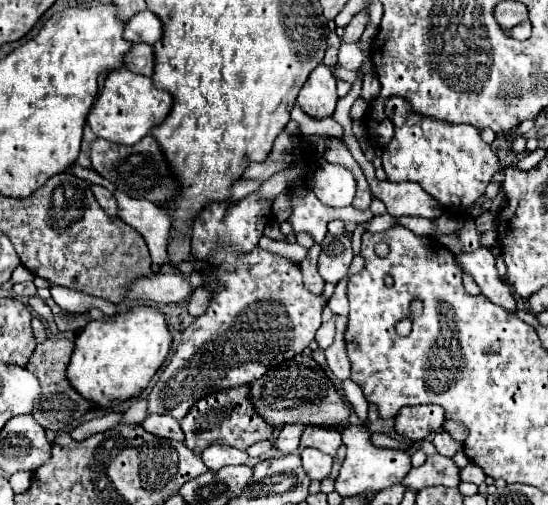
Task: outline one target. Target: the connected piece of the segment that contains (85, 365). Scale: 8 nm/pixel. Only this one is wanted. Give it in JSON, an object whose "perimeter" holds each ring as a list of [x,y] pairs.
{"perimeter":[[[135,305],[127,313],[105,315],[99,321],[89,321],[87,327],[77,333],[67,379],[83,397],[99,407],[107,407],[113,401],[137,397],[163,365],[169,349],[171,331],[163,313],[151,305]]]}

